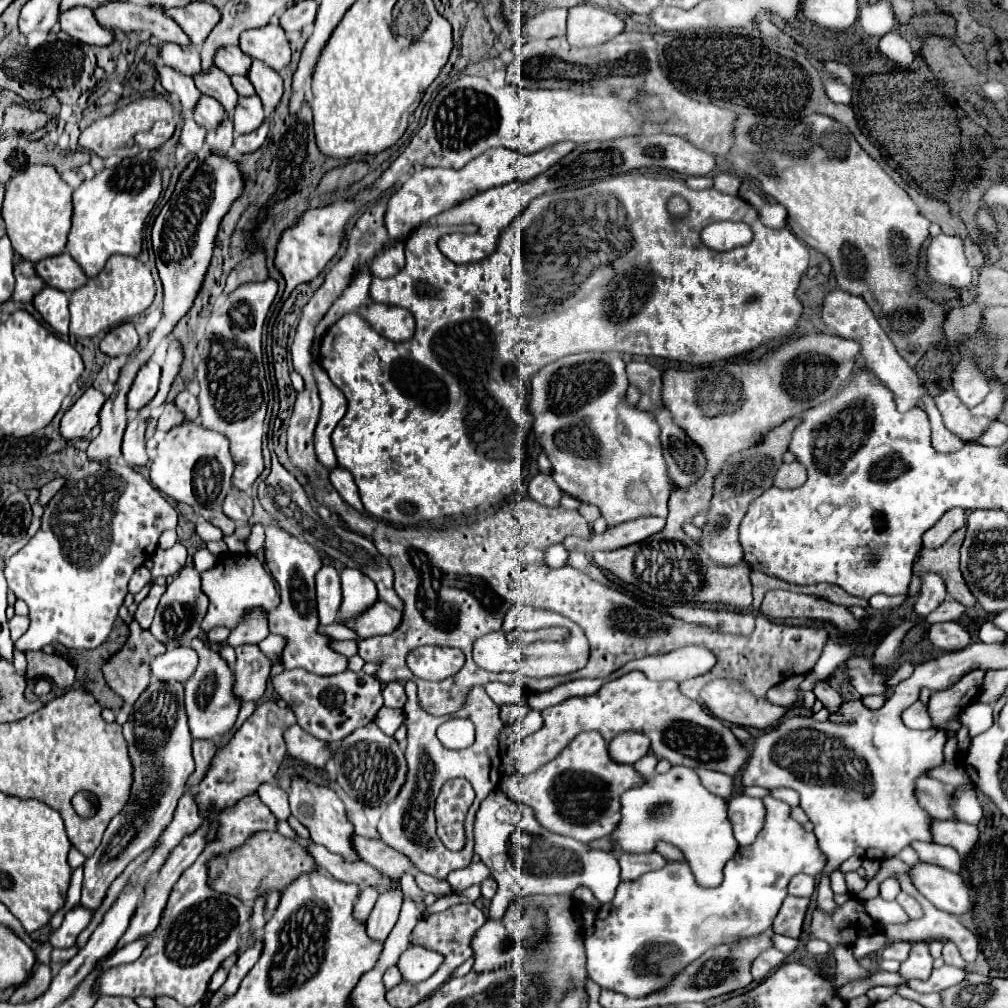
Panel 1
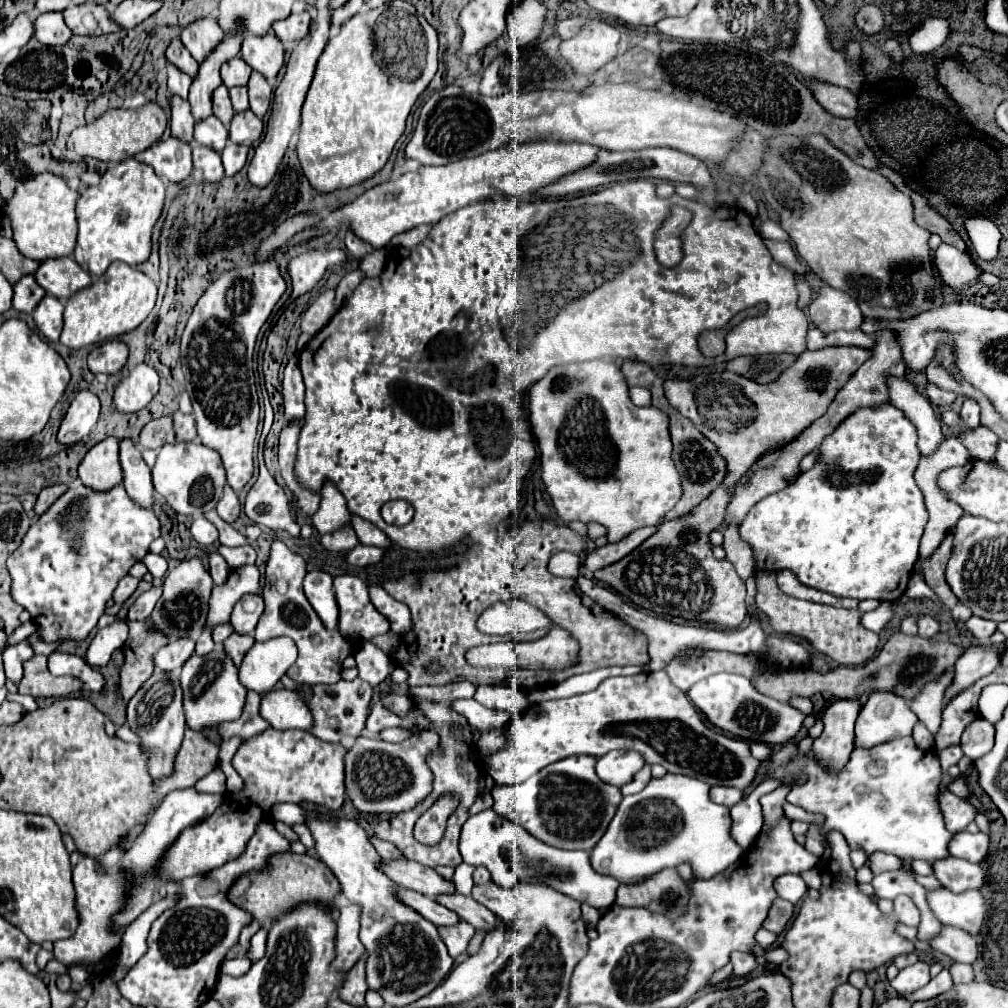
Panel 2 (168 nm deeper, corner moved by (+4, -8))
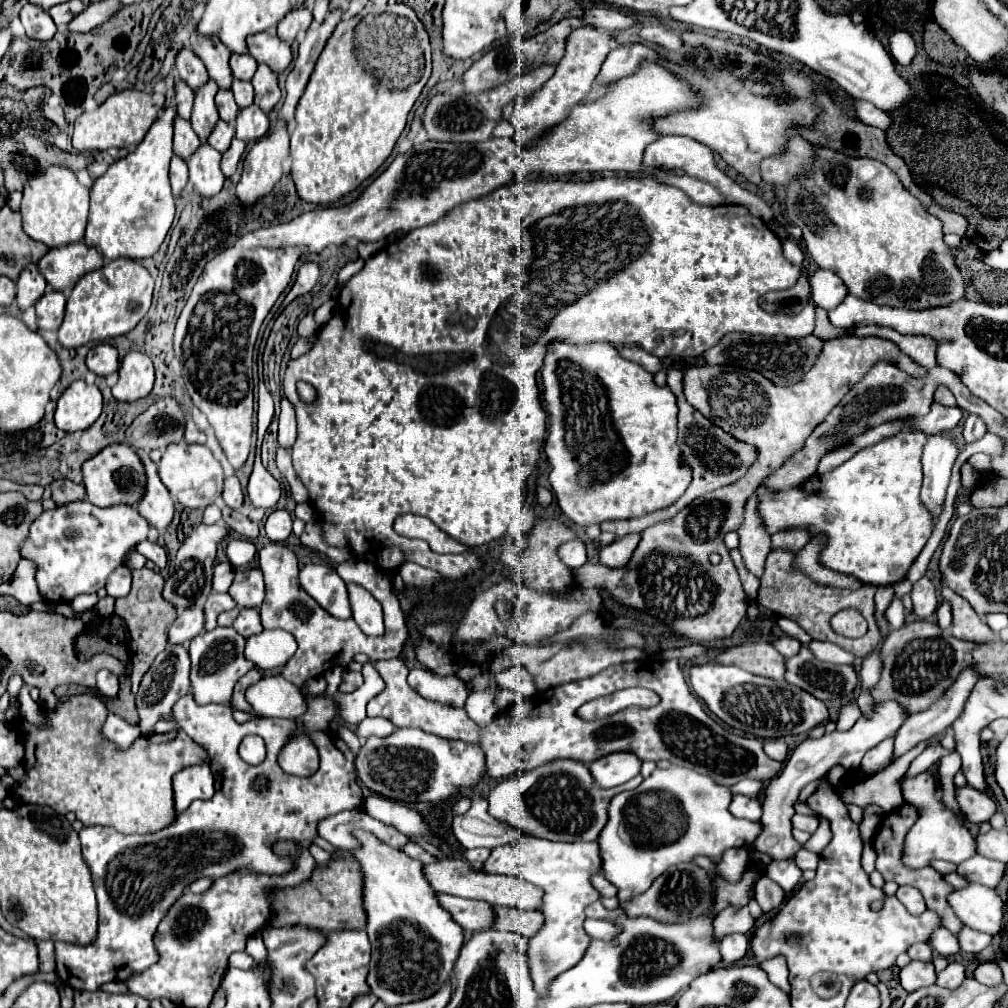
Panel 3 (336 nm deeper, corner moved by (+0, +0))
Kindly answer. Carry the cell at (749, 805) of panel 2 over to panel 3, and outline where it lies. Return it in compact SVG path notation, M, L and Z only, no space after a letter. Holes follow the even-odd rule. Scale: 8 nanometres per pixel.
M734 795L730 803L730 811L736 811L736 817L760 821L762 817L762 803L758 799L750 799L746 795Z

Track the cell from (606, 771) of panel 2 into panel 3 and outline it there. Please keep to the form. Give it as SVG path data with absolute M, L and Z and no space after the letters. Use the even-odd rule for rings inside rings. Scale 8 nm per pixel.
M610 753L590 763L590 775L602 789L610 789L634 779L640 773L642 761L632 753Z

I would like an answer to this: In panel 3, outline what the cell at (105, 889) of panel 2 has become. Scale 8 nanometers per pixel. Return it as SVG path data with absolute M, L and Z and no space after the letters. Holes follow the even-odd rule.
M192 693L180 697L174 707L172 715L178 723L178 727L194 741L198 743L210 757L210 761L222 765L222 787L214 793L212 799L206 801L194 801L184 813L178 815L178 821L174 821L168 829L150 833L150 835L124 835L118 833L112 827L92 825L84 827L80 831L82 841L82 853L84 859L92 871L92 881L98 897L98 937L90 945L68 945L68 943L54 943L54 957L56 957L56 975L68 983L72 989L84 989L84 991L98 991L104 983L110 981L126 981L134 973L142 973L148 969L148 965L154 965L158 961L158 951L154 947L154 933L168 913L168 909L182 897L184 889L188 889L190 883L194 883L200 877L226 877L236 871L250 871L250 873L262 873L262 875L284 875L290 873L296 865L294 857L290 855L278 855L274 853L274 843L278 841L294 841L302 849L308 849L312 845L312 839L318 835L318 823L330 815L336 815L344 809L354 809L362 805L362 789L356 785L354 777L354 757L348 749L348 745L338 739L332 733L316 733L316 747L320 749L320 769L312 777L296 777L288 775L280 769L276 757L280 751L280 745L288 741L292 735L292 729L296 725L288 719L272 719L272 717L252 717L246 723L236 723L232 717L230 705L210 703L210 705L198 705L192 697ZM246 735L260 735L266 743L266 759L260 765L248 765L238 755L238 745ZM256 775L266 775L270 785L266 791L254 791L252 783Z

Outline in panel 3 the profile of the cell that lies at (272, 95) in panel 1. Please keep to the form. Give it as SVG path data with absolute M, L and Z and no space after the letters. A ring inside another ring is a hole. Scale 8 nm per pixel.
M258 65L258 71L252 77L252 85L254 85L254 103L264 113L268 113L282 97L278 87L278 77L272 69L268 69L268 65Z

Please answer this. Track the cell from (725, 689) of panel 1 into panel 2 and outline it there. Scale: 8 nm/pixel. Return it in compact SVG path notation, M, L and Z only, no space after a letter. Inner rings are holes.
M716 673L698 681L688 691L688 697L708 717L712 725L748 741L758 741L768 745L788 743L800 731L804 721L804 713L790 707L788 703L780 703L772 697L762 695L746 677L732 673Z

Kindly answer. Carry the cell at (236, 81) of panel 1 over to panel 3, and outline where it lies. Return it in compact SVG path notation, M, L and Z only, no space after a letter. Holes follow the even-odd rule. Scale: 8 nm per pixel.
M234 79L232 81L232 93L236 97L236 103L240 109L248 107L254 103L254 91L252 91L252 83L250 81L240 81L240 79Z

